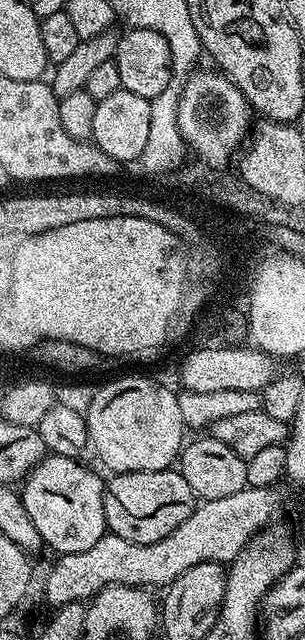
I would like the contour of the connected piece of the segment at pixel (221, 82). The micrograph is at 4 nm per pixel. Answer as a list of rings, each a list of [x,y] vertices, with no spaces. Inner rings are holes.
[[[211,70],[189,74],[178,101],[178,129],[189,148],[208,161],[224,159],[232,150],[235,152],[245,142],[254,123],[254,112],[236,84],[219,70]]]

